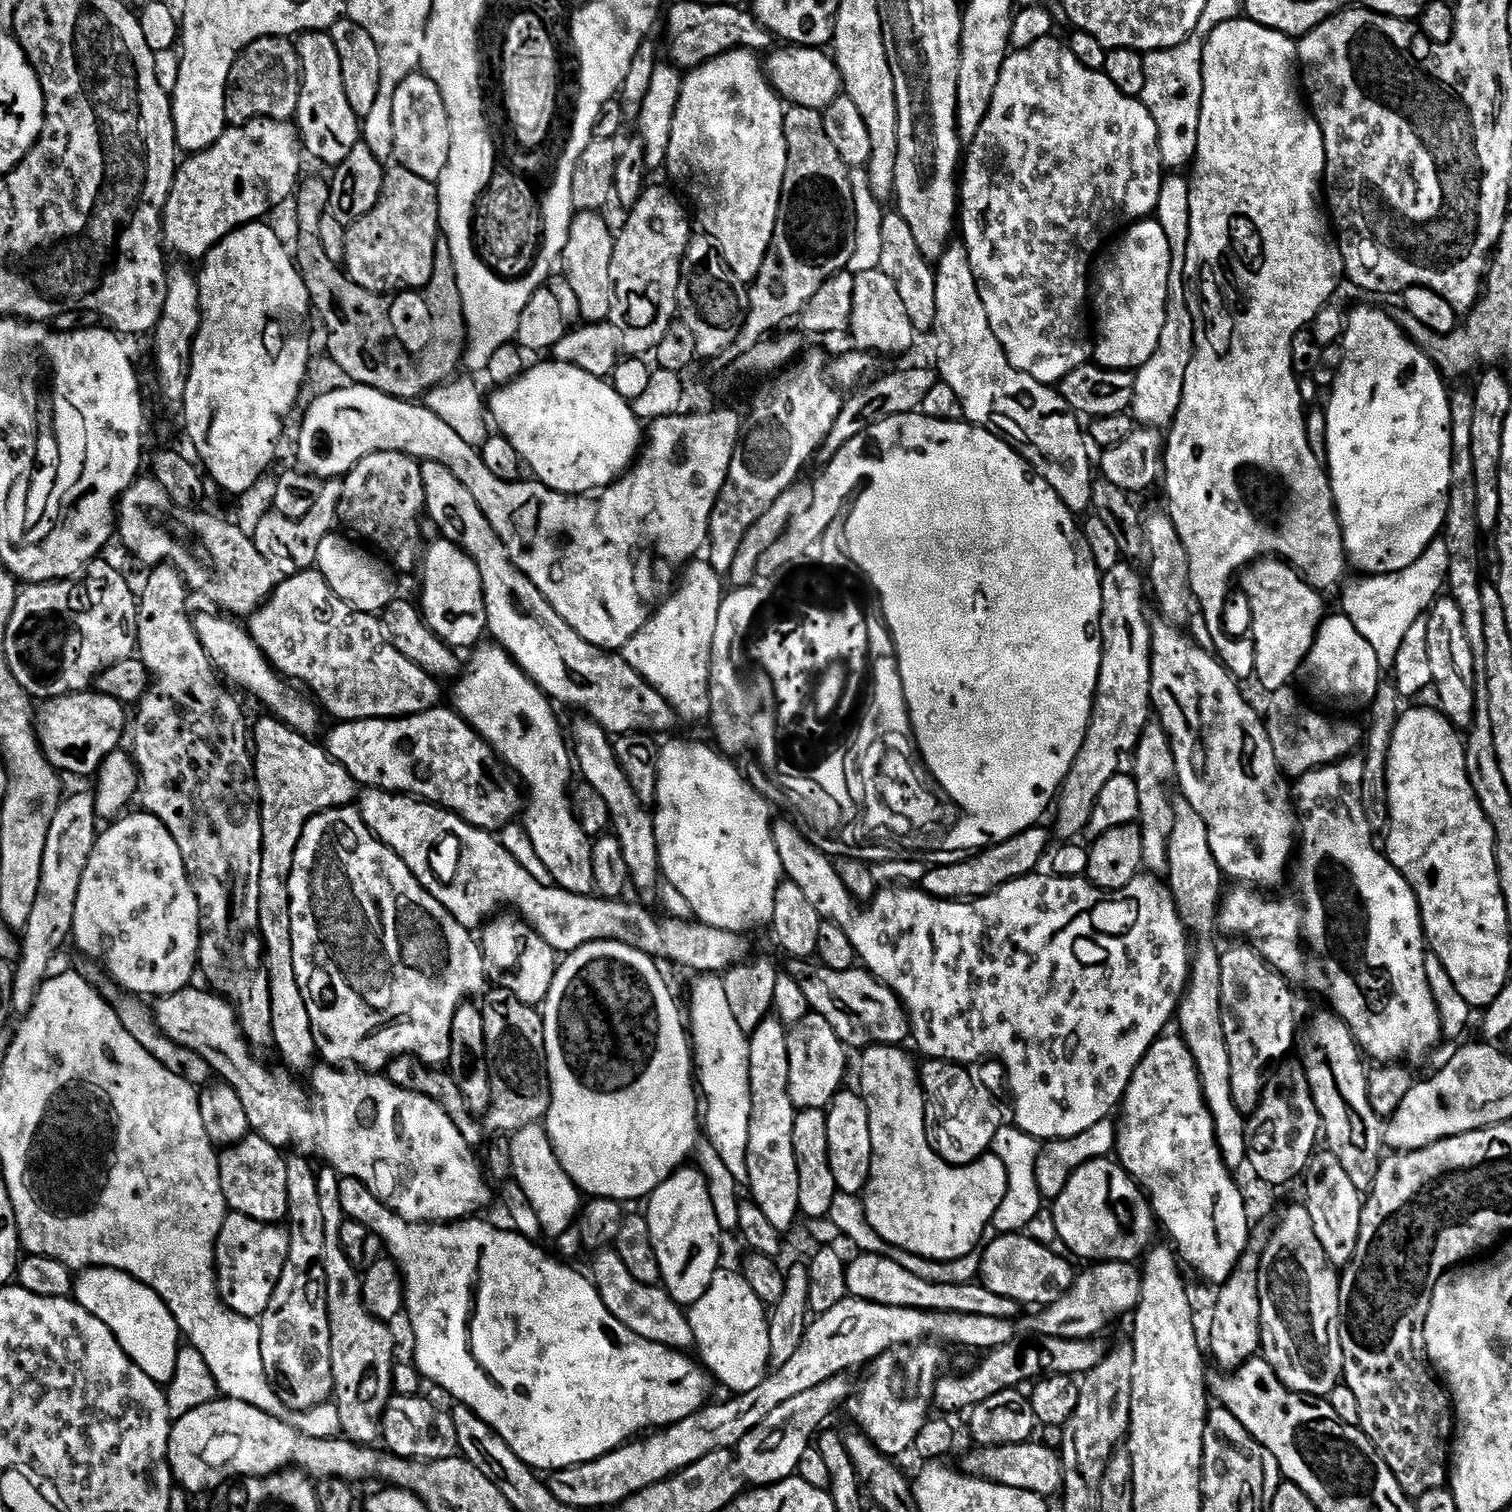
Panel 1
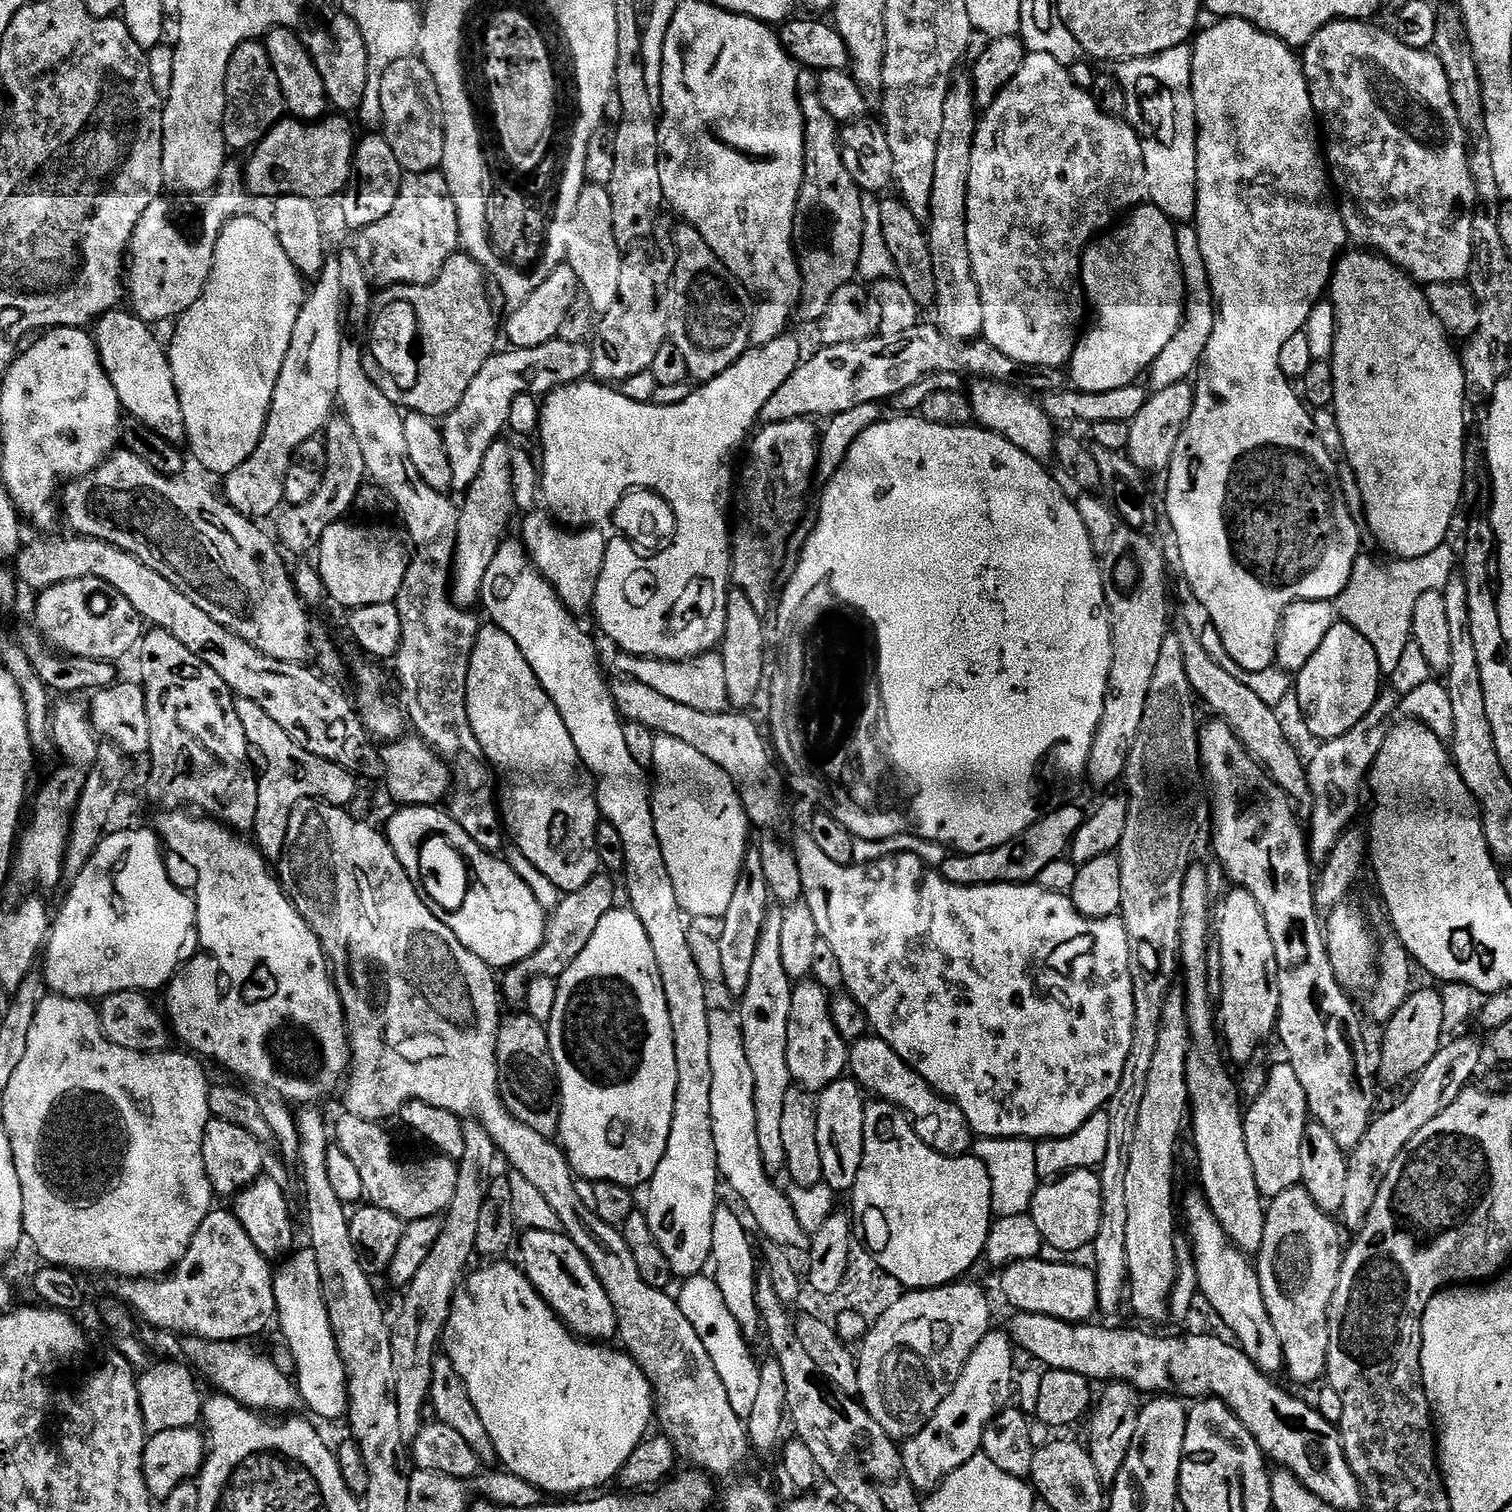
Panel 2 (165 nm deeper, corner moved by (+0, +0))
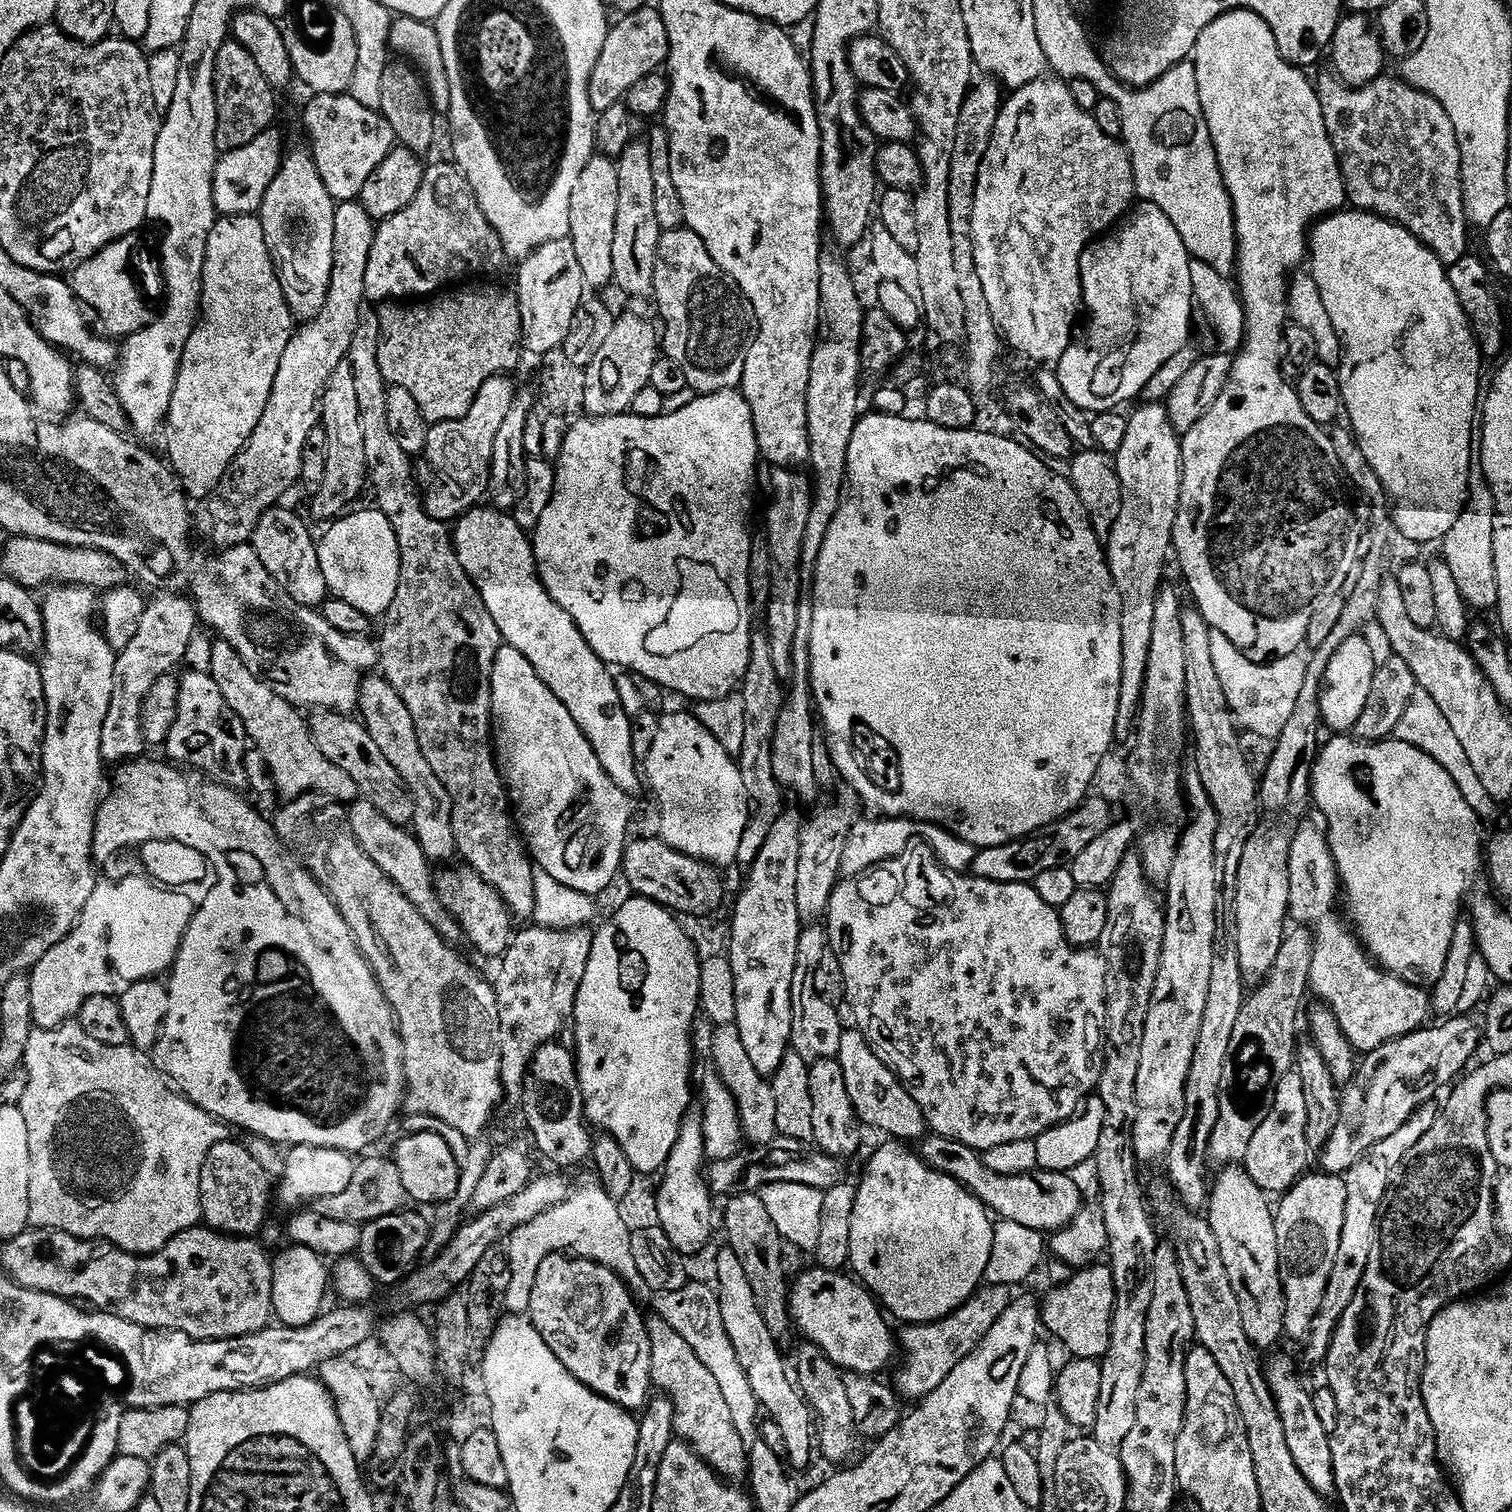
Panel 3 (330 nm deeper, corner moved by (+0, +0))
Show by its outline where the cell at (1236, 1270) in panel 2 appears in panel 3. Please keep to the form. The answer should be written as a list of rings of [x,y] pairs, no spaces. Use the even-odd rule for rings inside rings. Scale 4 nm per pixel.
[[[1276,1356],[1267,1361],[1266,1375],[1272,1397],[1276,1399],[1276,1409],[1282,1418],[1282,1430],[1286,1430],[1286,1446],[1290,1446],[1290,1455],[1294,1457],[1294,1466],[1314,1486],[1318,1495],[1325,1498],[1336,1496],[1336,1479],[1334,1478],[1334,1454],[1330,1450],[1330,1434],[1318,1419],[1314,1411],[1314,1398],[1310,1388],[1300,1381],[1296,1373],[1296,1364],[1288,1356]]]

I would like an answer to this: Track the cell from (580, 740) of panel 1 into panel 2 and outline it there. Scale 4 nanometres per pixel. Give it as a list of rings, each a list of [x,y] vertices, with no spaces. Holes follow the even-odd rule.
[[[505,539],[498,554],[494,554],[490,570],[486,570],[482,605],[484,604],[485,610],[488,611],[487,619],[497,628],[506,630],[510,638],[514,638],[518,650],[522,650],[522,658],[530,662],[530,670],[534,670],[542,690],[546,690],[550,702],[558,706],[558,714],[562,714],[562,722],[566,722],[566,730],[570,730],[570,738],[574,738],[574,746],[578,750],[580,761],[594,777],[600,816],[612,824],[614,830],[618,830],[618,835],[622,838],[622,850],[626,850],[622,879],[628,887],[627,903],[631,912],[638,914],[642,926],[646,926],[650,947],[654,950],[654,962],[658,962],[658,974],[662,978],[662,990],[666,994],[666,1006],[670,1010],[670,1026],[674,1034],[674,1062],[678,1062],[678,1090],[674,1098],[674,1122],[670,1122],[670,1142],[666,1142],[666,1154],[662,1154],[662,1162],[658,1162],[658,1170],[654,1170],[654,1178],[647,1189],[649,1192],[646,1215],[658,1246],[662,1246],[662,1254],[666,1254],[666,1262],[670,1262],[673,1277],[691,1278],[701,1275],[709,1267],[712,1259],[712,1232],[716,1228],[718,1207],[716,1183],[720,1184],[722,1180],[711,1118],[708,1016],[710,988],[698,972],[697,963],[690,954],[690,945],[687,942],[690,924],[687,924],[689,921],[682,906],[678,906],[678,894],[674,894],[674,882],[670,882],[670,870],[666,870],[666,858],[662,858],[662,846],[658,842],[654,826],[650,780],[649,777],[648,780],[644,777],[647,776],[645,768],[634,762],[634,757],[626,747],[625,721],[616,709],[610,680],[604,677],[604,672],[600,669],[600,656],[596,653],[596,644],[580,629],[580,624],[576,621],[579,619],[560,601],[550,582],[537,570],[523,543],[519,539],[512,539]]]

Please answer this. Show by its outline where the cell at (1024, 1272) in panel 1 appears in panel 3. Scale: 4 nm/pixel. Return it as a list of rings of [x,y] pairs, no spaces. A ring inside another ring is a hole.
[[[1097,1262],[1087,1268],[1079,1269],[1065,1282],[1061,1288],[1056,1288],[1045,1300],[1042,1300],[1042,1324],[1048,1328],[1072,1351],[1071,1355],[1077,1360],[1099,1361],[1110,1346],[1110,1334],[1112,1333],[1112,1311],[1116,1305],[1116,1290],[1114,1278],[1109,1265]]]

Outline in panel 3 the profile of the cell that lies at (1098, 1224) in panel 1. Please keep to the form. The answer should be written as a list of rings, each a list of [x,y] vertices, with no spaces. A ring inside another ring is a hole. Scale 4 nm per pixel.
[[[935,1134],[925,1136],[918,1151],[931,1168],[946,1173],[950,1178],[958,1181],[963,1188],[973,1192],[984,1207],[995,1213],[1001,1220],[1030,1226],[1030,1230],[1041,1234],[1051,1234],[1066,1227],[1080,1213],[1082,1207],[1080,1188],[1067,1172],[1037,1170],[1017,1176],[994,1174],[994,1170],[984,1165],[981,1153],[975,1152],[960,1140],[951,1140]]]

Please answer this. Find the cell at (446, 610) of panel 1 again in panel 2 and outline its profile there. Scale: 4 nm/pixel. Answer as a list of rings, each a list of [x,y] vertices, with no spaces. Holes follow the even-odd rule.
[[[493,450],[486,454],[482,462],[482,470],[478,470],[478,478],[463,493],[464,504],[459,505],[460,521],[456,535],[456,558],[454,575],[450,580],[452,599],[462,608],[471,609],[472,603],[481,599],[484,591],[486,570],[494,562],[494,554],[498,554],[501,544],[509,535],[508,523],[514,515],[512,499],[511,466],[505,453]]]

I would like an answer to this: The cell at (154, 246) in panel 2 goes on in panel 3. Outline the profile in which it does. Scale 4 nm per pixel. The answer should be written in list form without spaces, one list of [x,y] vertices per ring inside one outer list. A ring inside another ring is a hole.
[[[135,235],[123,236],[118,242],[106,246],[94,258],[82,262],[70,273],[70,283],[77,298],[84,306],[96,311],[98,319],[104,323],[103,331],[112,338],[127,338],[141,332],[154,319],[154,311],[148,305],[136,276],[132,273],[132,259],[136,256]]]

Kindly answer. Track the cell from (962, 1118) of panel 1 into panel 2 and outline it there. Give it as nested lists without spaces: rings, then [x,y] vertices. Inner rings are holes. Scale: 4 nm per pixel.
[[[865,1034],[851,1045],[848,1054],[848,1068],[851,1079],[860,1085],[865,1093],[877,1100],[884,1100],[901,1108],[905,1116],[914,1121],[918,1138],[926,1142],[938,1154],[943,1156],[962,1156],[973,1147],[974,1133],[966,1122],[966,1114],[957,1106],[955,1100],[940,1095],[919,1076],[909,1064],[902,1062],[898,1054],[875,1034]]]

